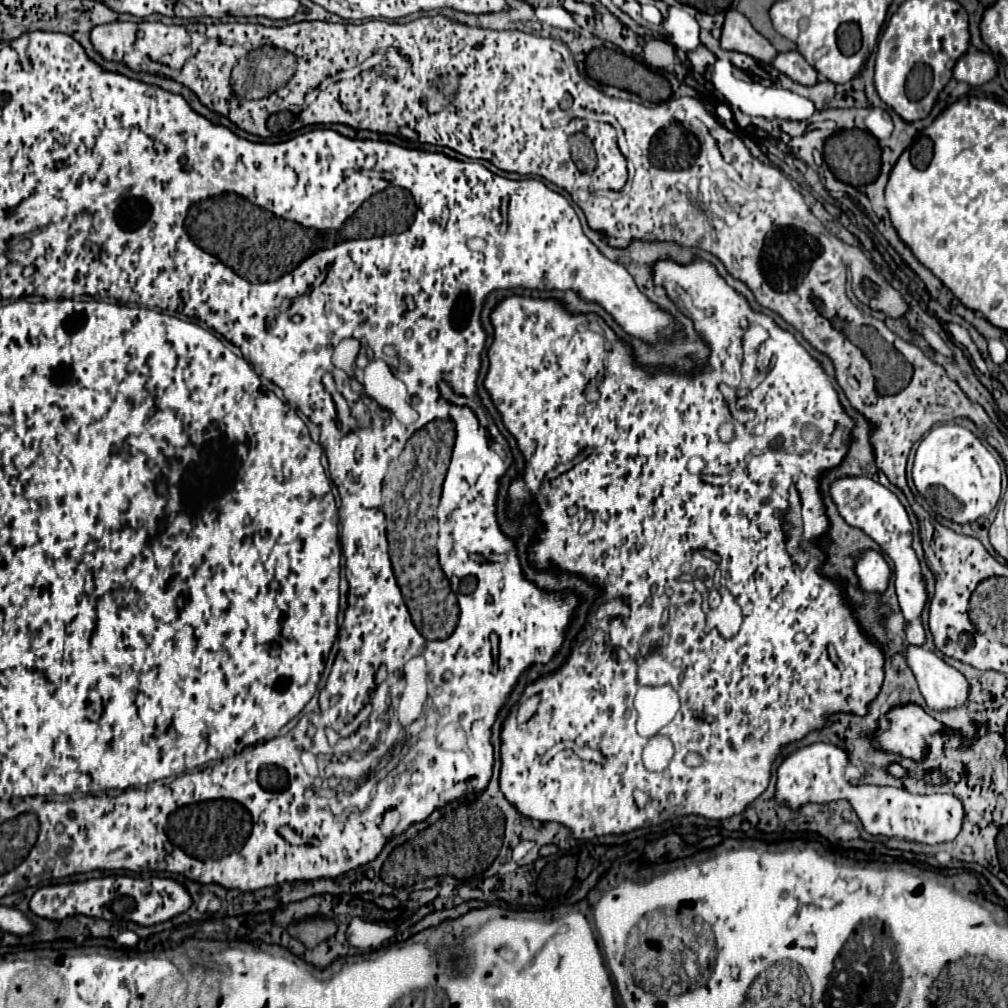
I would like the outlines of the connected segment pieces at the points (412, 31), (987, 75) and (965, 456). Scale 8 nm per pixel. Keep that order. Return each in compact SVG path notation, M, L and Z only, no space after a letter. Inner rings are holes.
M437 14L434 16L423 16L416 21L410 21L410 23L404 23L404 25L398 25L398 23L388 23L388 21L366 21L366 23L360 23L360 25L354 25L354 23L326 23L326 21L302 21L302 23L292 23L292 25L284 25L284 27L264 27L264 25L256 25L256 23L212 23L212 25L164 25L164 23L150 23L150 21L142 21L142 23L120 23L120 21L114 21L114 23L106 23L106 25L96 25L92 31L90 31L90 41L94 45L94 51L98 55L102 55L106 61L116 61L116 63L124 63L128 69L132 69L134 73L156 73L156 75L164 75L168 79L174 79L182 85L186 85L188 89L194 91L194 95L200 99L202 105L206 105L208 109L212 109L214 113L218 115L224 115L228 117L238 129L250 133L250 135L256 135L256 137L264 137L264 139L272 139L274 137L286 137L290 131L296 131L300 127L308 127L308 125L332 125L332 123L342 123L342 125L348 125L348 127L354 127L354 129L368 129L368 131L376 131L376 133L386 133L386 125L406 125L410 127L412 131L418 133L420 137L420 143L430 143L430 145L440 145L440 147L450 147L454 149L456 153L468 157L468 159L484 159L484 161L490 161L494 167L502 169L502 171L508 171L508 173L520 173L520 175L538 175L538 177L544 177L546 181L554 183L558 187L558 181L578 181L578 189L582 189L582 193L586 193L586 201L618 201L618 197L622 197L622 193L630 193L630 181L634 181L634 177L650 177L650 173L654 173L654 177L658 177L658 181L664 181L664 173L662 173L662 165L658 165L658 169L654 169L654 161L652 161L652 137L648 133L650 129L650 121L644 119L644 107L642 105L636 105L634 101L622 101L622 99L614 99L614 97L606 97L604 93L596 91L594 87L590 87L584 79L584 75L578 73L576 65L574 65L574 57L570 53L570 49L558 41L558 39L544 39L540 35L532 35L532 33L524 33L524 31L492 31L492 29L486 29L486 41L478 41L478 37L474 37L474 41L470 41L470 37L466 37L466 33L454 33L454 23L446 25L446 21L442 21L442 15ZM192 31L198 31L202 37L202 43L198 45L198 51L194 53L192 49ZM498 37L502 37L502 41L506 41L506 45L494 45L494 41L498 41ZM262 45L272 45L272 47L278 47L278 49L284 49L288 53L292 53L296 57L296 71L294 71L294 77L286 83L284 89L278 89L276 93L260 99L260 101L246 101L246 99L238 99L230 87L230 71L232 67L236 65L236 61L240 57L244 57L248 51L252 49L258 49ZM388 47L394 47L398 49L404 57L408 57L410 61L410 67L408 67L408 73L402 81L390 81L386 79L384 75L380 75L380 71L372 69L372 71L360 71L360 89L358 89L358 101L356 105L350 105L350 75L348 71L356 69L360 63L364 63L376 49L388 49ZM330 73L330 79L328 79L328 87L318 91L320 87L320 81L324 81ZM310 91L318 91L316 99L312 103L306 103L306 95ZM576 133L584 133L588 139L592 139L592 145L596 149L596 155L598 155L598 167L594 173L580 173L572 161L572 155L570 155L570 137L576 135Z
M968 51L954 67L954 79L968 83L972 87L980 87L994 79L998 73L998 65L992 55L982 51Z
M956 423L932 427L922 437L912 465L912 479L918 493L932 511L954 523L972 523L996 507L1000 499L1000 473L996 457L982 441Z

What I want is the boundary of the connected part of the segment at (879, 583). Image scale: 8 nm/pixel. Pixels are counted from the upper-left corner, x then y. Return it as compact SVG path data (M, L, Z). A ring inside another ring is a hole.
M864 549L858 555L854 573L858 577L858 587L864 593L884 593L888 589L892 569L886 563L882 553L878 553L874 549Z

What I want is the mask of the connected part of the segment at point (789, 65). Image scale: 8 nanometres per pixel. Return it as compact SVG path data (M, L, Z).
M798 51L780 53L772 65L780 73L784 73L786 77L790 77L792 81L796 81L800 85L816 85L816 77L818 77L816 69L812 65L808 65L806 59Z

